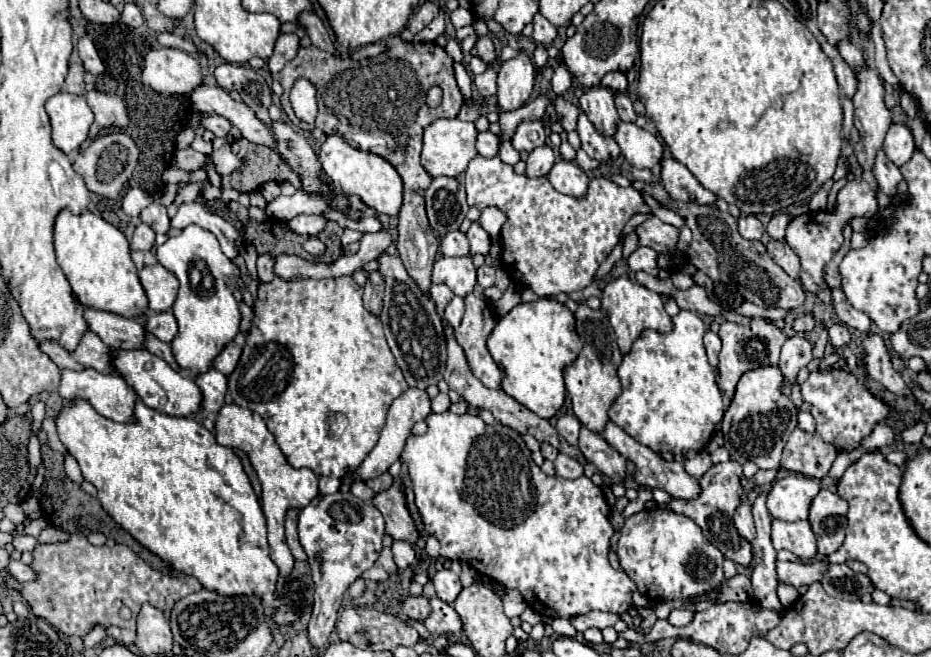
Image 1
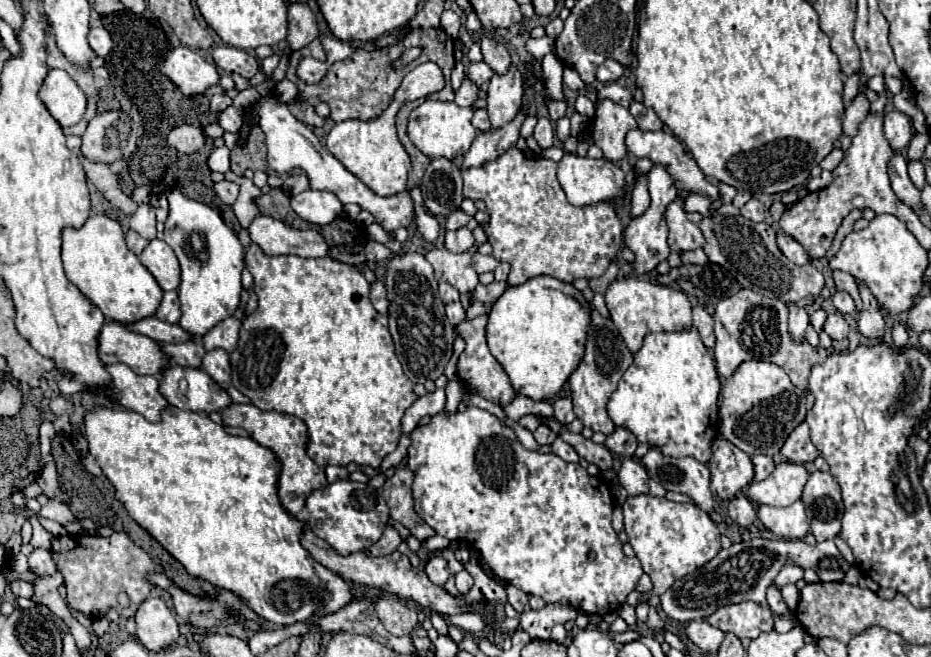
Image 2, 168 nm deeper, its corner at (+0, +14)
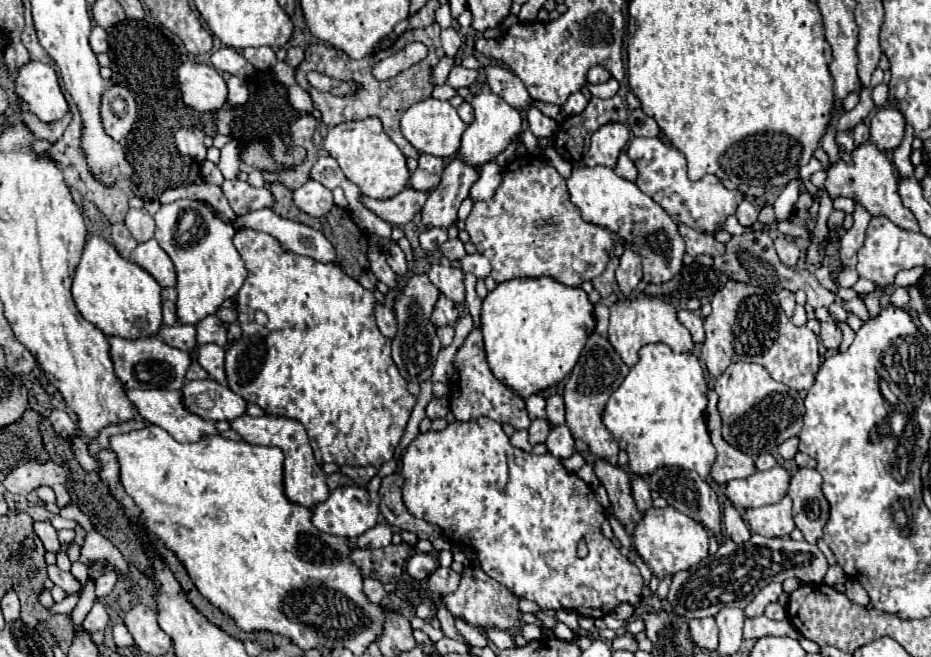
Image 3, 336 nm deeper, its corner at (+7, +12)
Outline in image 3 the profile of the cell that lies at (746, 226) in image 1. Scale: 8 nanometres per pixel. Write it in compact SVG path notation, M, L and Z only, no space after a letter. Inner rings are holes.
M744 199L738 209L736 209L736 219L740 221L740 225L752 225L758 219L758 207L754 203L750 203L748 199Z

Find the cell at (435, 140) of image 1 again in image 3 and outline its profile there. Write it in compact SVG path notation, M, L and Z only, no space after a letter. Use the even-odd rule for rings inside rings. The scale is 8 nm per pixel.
M426 99L422 103L416 103L410 107L402 117L402 133L412 143L412 147L420 153L436 155L436 157L454 157L458 151L458 143L462 137L462 131L466 129L466 123L458 117L458 111L448 103L440 99Z

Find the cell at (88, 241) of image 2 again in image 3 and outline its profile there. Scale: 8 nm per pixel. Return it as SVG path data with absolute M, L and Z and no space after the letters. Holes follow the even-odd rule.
M98 235L86 241L82 259L74 273L72 295L80 315L92 325L96 325L104 335L122 339L156 335L162 327L160 291L162 287L148 271L144 271L132 261L122 259L108 241Z

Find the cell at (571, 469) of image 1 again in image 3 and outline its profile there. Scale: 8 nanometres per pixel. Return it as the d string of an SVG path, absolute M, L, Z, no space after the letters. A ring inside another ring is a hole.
M566 425L552 427L552 431L550 431L548 439L546 439L546 447L558 459L570 457L574 453L574 439L572 439L568 427Z

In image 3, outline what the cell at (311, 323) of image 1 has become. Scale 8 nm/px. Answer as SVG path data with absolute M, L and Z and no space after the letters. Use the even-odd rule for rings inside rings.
M238 229L236 235L234 235L234 245L238 249L238 253L242 255L244 263L246 263L246 269L248 269L248 277L244 281L244 285L240 287L238 291L238 297L236 297L236 311L238 311L238 323L240 323L240 329L242 329L242 337L232 343L228 349L226 349L226 377L228 377L228 387L238 393L240 397L244 397L248 403L258 403L268 415L278 415L278 417L290 417L290 419L296 419L300 421L304 427L306 427L306 433L308 433L308 439L310 439L310 445L314 449L314 455L316 455L316 461L318 465L322 463L336 463L336 465L360 465L360 467L366 467L366 465L372 465L376 469L380 469L386 461L390 461L394 457L394 449L398 447L400 443L400 437L404 435L404 429L406 429L406 423L408 423L408 417L412 413L412 407L416 403L416 397L406 389L406 379L400 375L396 363L392 361L392 355L390 355L390 339L386 339L378 327L376 327L376 319L374 319L374 305L376 305L376 299L370 291L366 291L358 281L354 281L352 277L348 277L340 265L336 263L320 263L316 259L310 259L310 257L302 257L302 255L296 255L292 251L286 251L280 241L268 233L262 233L262 231L254 231L254 229ZM254 311L262 311L266 317L268 317L268 323L266 325L258 325L254 321Z

